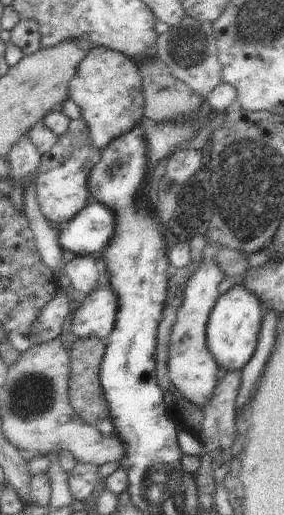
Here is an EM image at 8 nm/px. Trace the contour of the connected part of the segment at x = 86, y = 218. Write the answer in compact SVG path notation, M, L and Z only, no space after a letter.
M91 202L63 225L58 244L76 256L98 256L115 228L114 213L102 203Z

